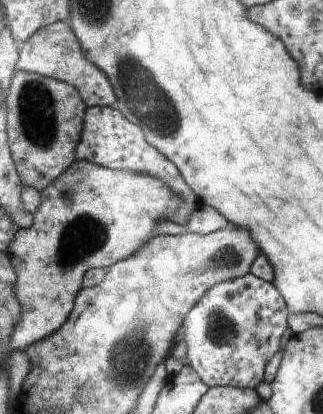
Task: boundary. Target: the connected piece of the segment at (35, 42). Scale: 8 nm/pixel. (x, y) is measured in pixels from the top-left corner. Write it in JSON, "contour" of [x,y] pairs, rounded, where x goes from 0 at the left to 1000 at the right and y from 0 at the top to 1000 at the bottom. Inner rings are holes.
{"contour":[[[180,53],[152,60],[99,92],[68,106],[62,147],[50,176],[84,174],[124,179],[152,188],[173,188],[214,200],[251,220],[272,261],[282,258],[356,258],[372,254],[356,210],[325,171],[269,143],[257,104],[232,85],[226,65],[214,56]]]}

